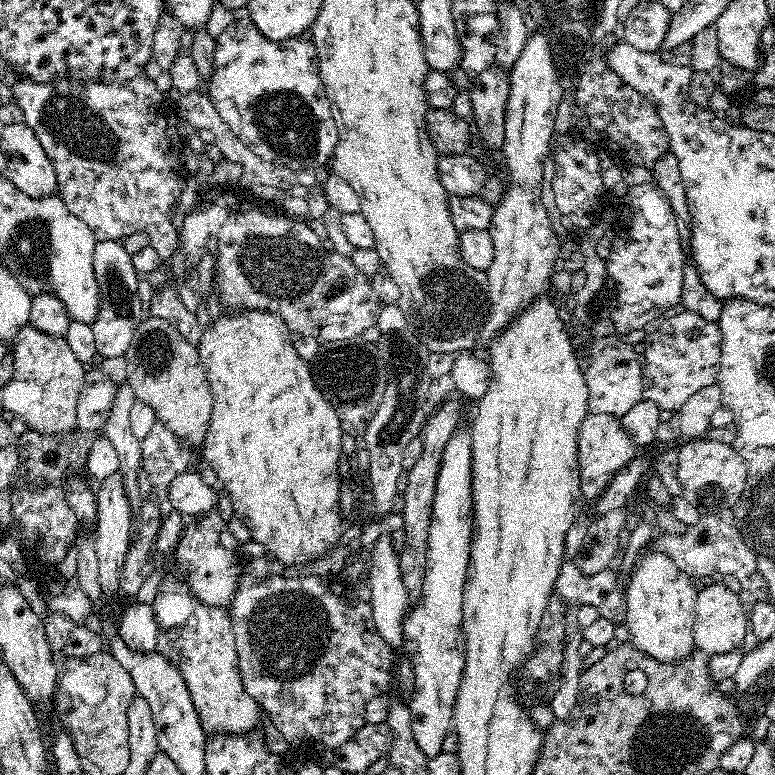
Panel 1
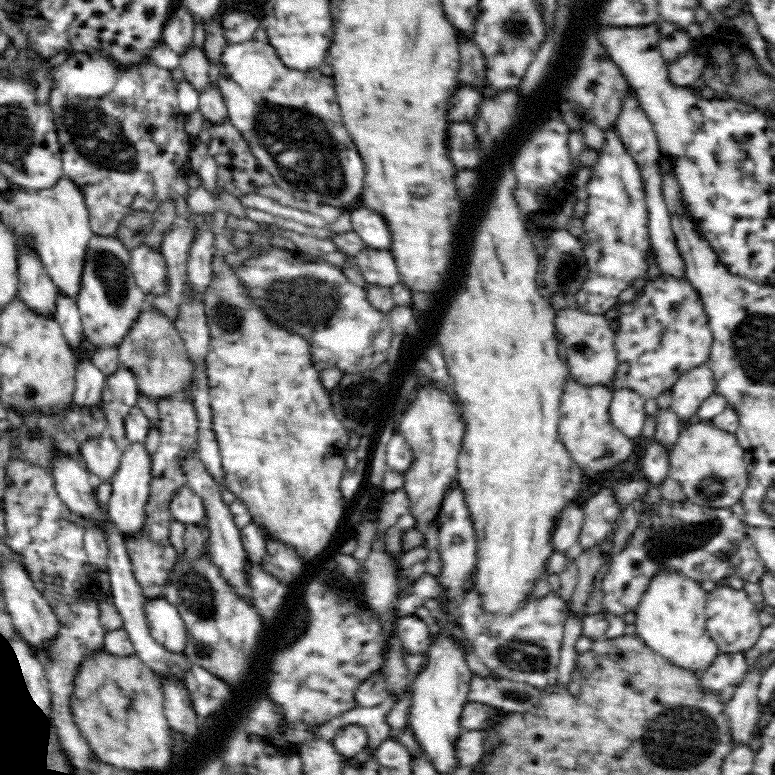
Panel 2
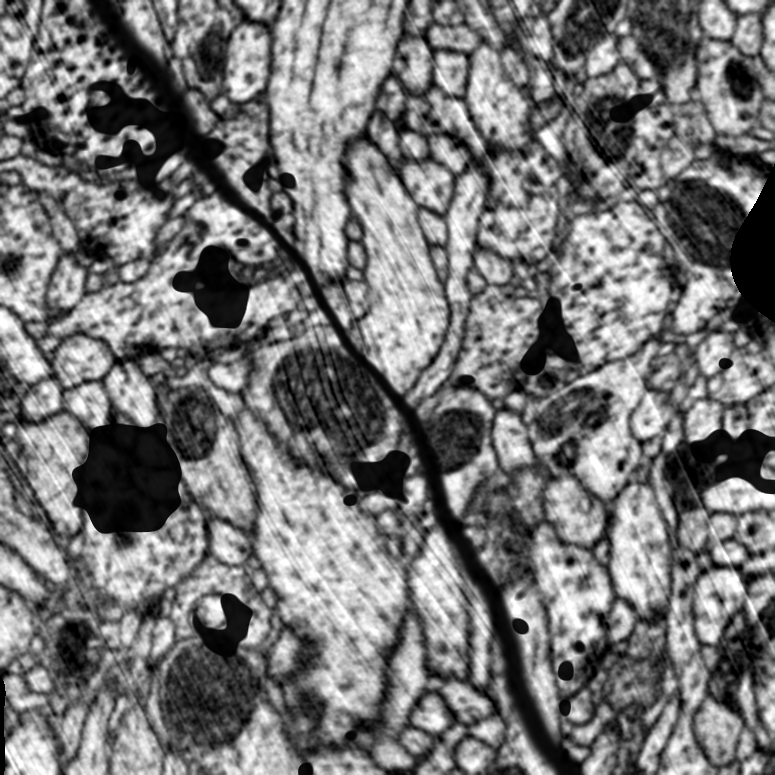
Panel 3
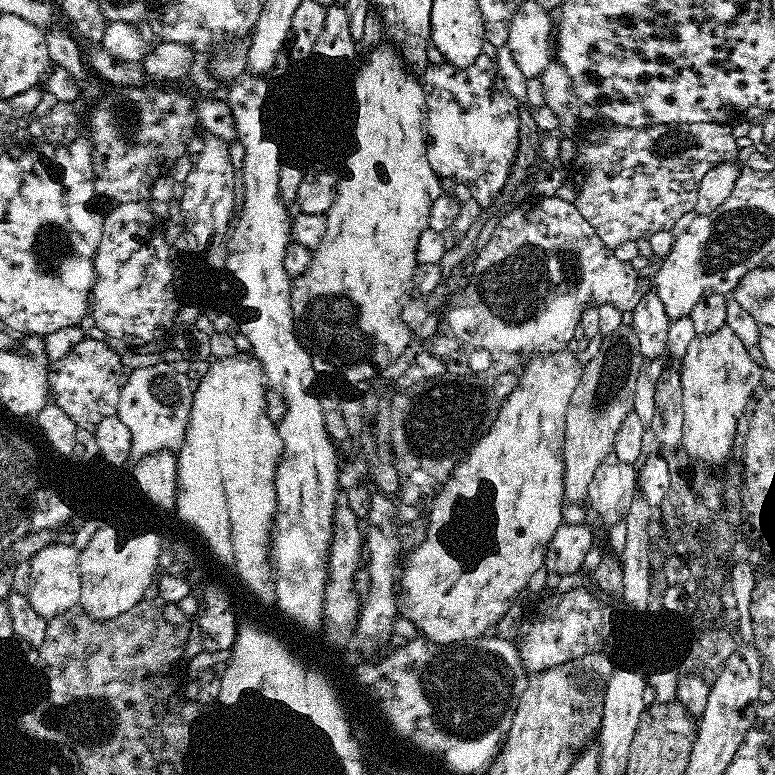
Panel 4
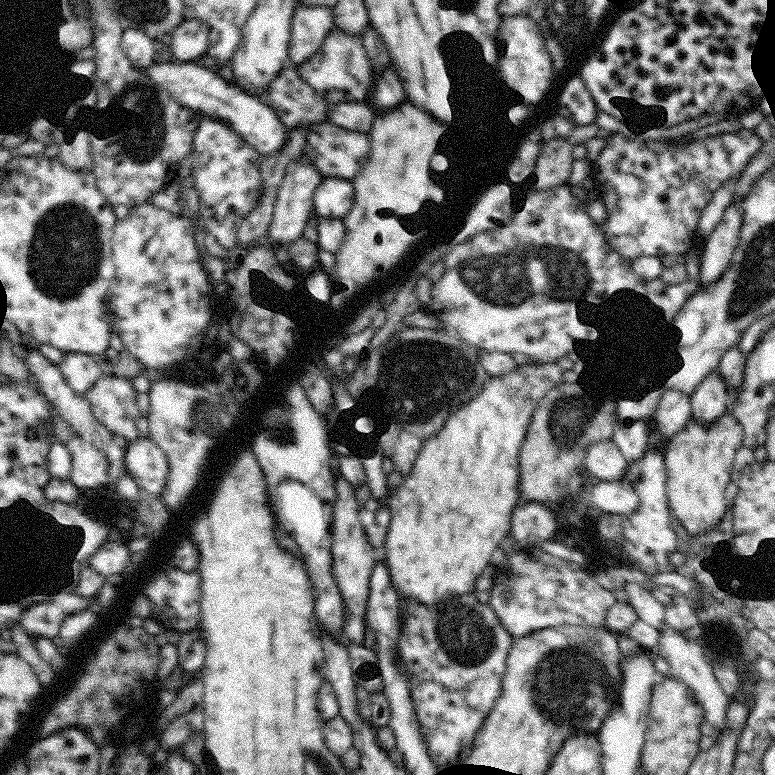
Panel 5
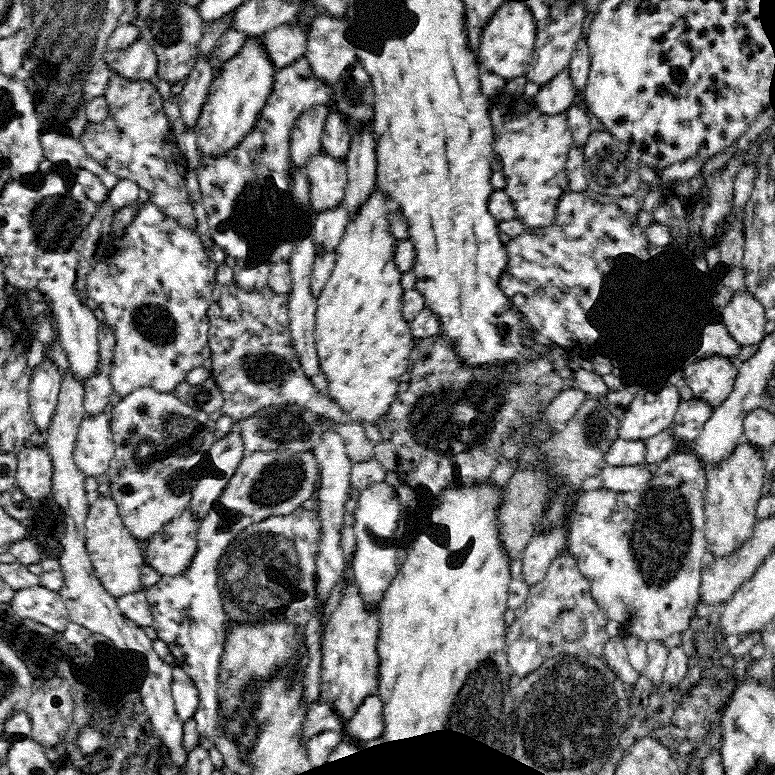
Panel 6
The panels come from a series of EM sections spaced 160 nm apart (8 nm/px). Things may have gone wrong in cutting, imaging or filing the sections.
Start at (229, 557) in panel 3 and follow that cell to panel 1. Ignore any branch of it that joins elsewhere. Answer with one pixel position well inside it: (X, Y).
(192, 498)

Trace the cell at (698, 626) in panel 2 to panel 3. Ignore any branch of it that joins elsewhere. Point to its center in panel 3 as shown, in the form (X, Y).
(640, 546)

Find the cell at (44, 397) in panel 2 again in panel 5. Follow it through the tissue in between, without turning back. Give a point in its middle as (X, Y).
(698, 464)

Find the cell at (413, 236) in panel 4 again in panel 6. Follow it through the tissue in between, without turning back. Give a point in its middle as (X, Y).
(363, 346)

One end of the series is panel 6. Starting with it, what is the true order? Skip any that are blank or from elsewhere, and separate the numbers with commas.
6, 3, 5, 4, 1, 2

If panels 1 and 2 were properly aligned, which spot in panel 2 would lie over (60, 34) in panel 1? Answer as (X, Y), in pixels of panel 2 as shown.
(80, 45)

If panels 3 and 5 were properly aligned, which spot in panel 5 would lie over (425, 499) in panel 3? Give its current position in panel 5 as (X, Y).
(355, 498)

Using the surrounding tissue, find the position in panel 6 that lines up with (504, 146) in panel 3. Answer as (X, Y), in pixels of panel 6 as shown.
(240, 114)

